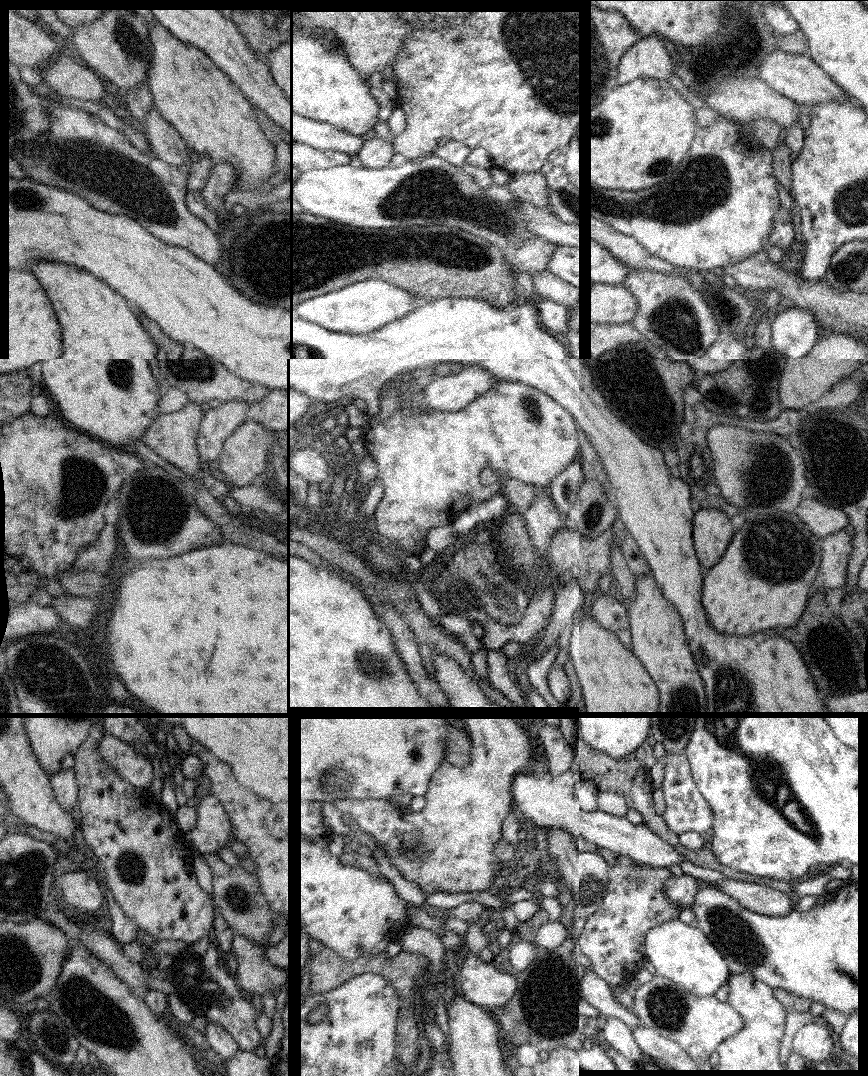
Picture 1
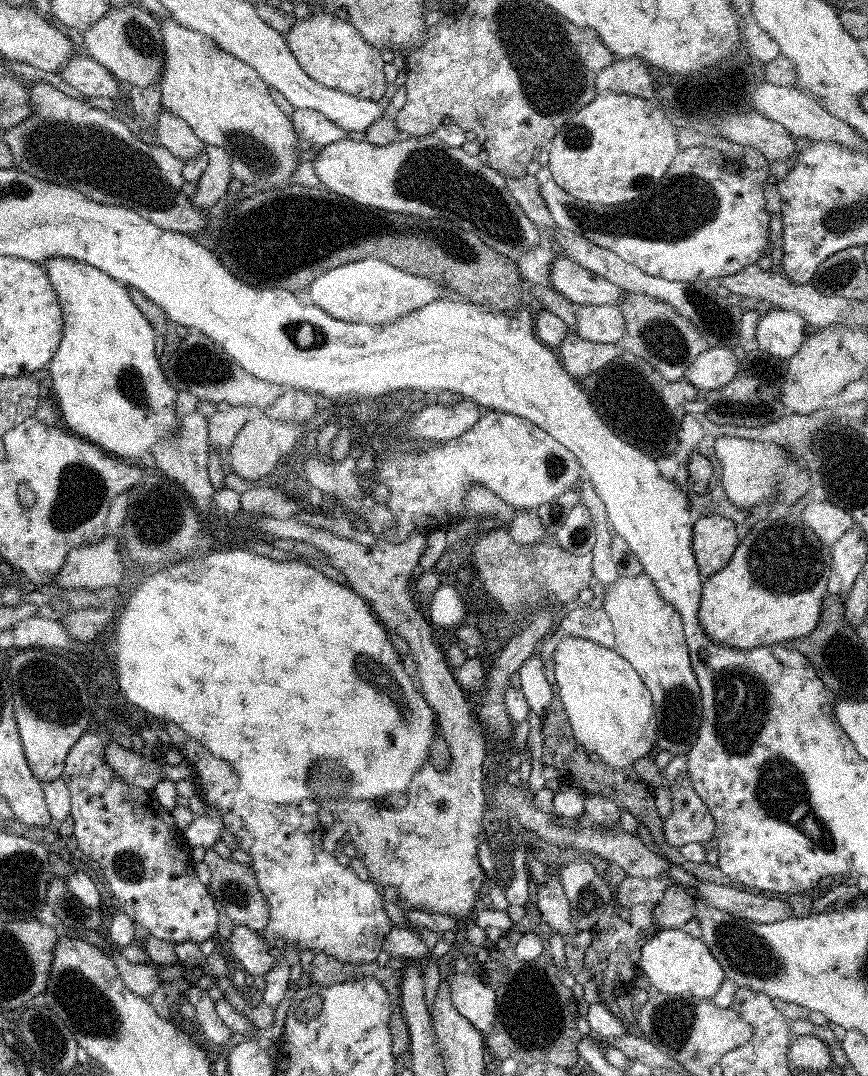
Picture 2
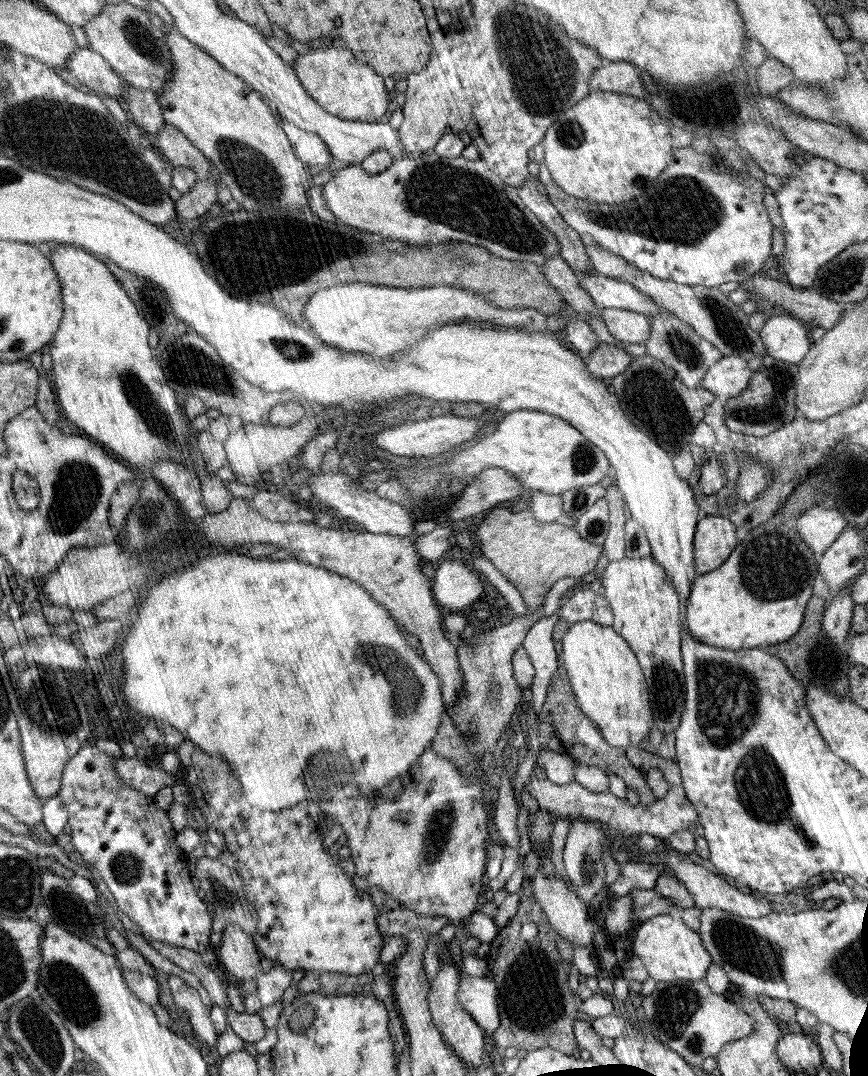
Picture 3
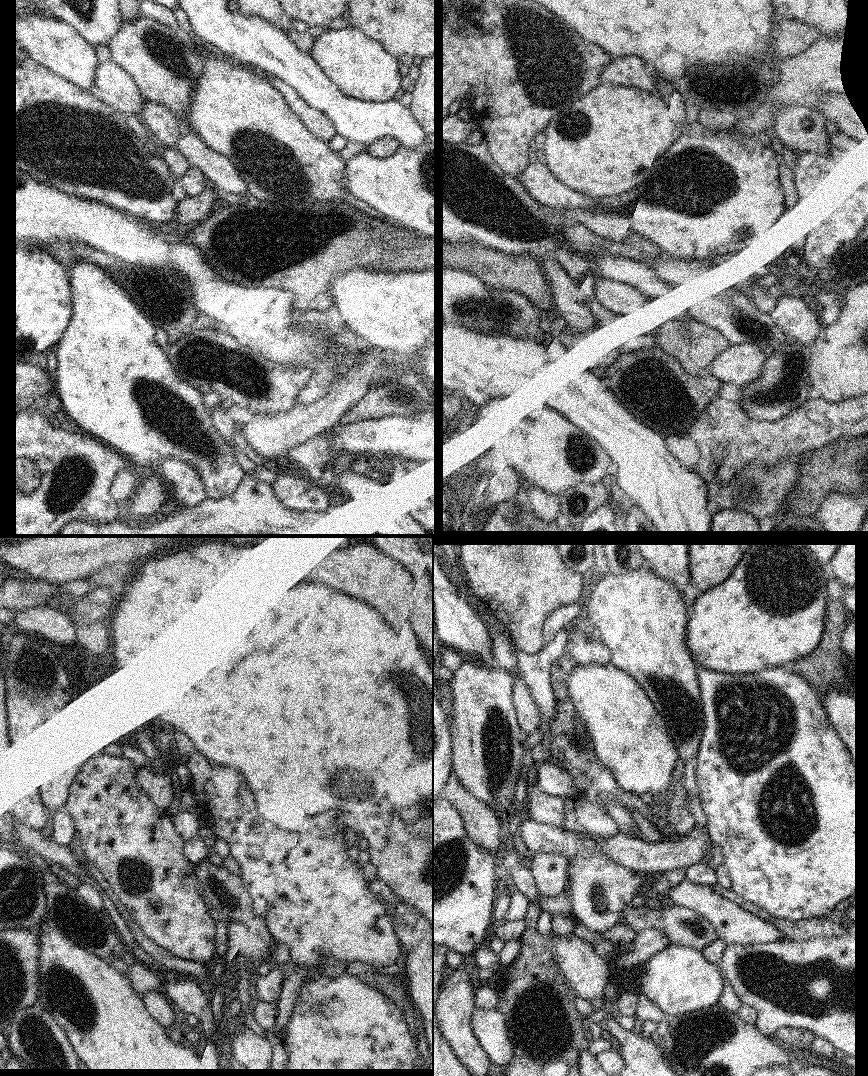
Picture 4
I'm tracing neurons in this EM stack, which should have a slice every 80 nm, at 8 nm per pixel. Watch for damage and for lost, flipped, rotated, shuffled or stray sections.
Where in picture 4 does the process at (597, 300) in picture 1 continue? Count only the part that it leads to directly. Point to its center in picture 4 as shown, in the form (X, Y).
(618, 298)

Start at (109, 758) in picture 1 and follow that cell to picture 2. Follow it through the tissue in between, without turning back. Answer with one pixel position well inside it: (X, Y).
(131, 766)

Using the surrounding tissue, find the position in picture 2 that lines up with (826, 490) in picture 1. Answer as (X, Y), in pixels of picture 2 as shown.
(834, 493)

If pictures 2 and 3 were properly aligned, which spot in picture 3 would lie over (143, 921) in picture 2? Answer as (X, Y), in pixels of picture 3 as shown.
(138, 922)

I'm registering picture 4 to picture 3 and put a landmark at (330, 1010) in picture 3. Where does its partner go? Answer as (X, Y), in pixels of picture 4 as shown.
(349, 999)

